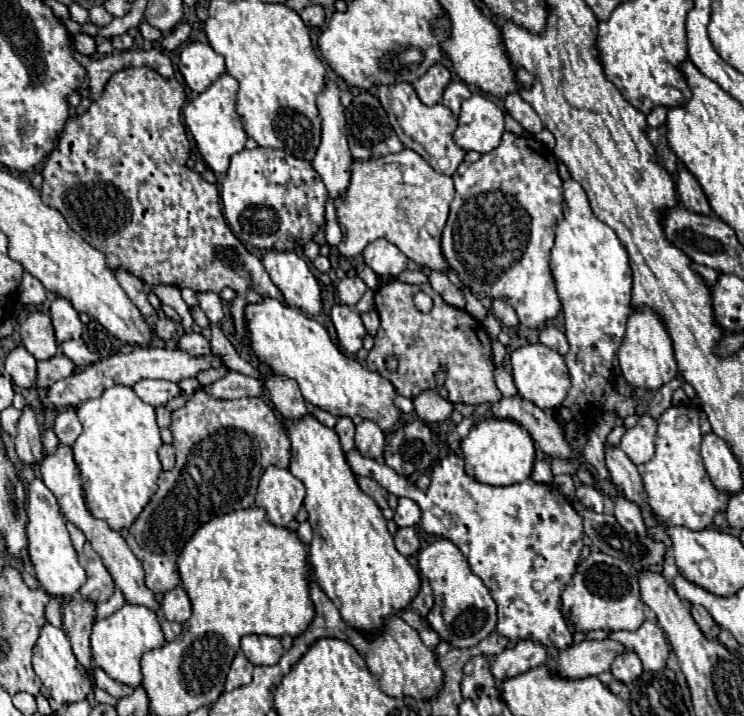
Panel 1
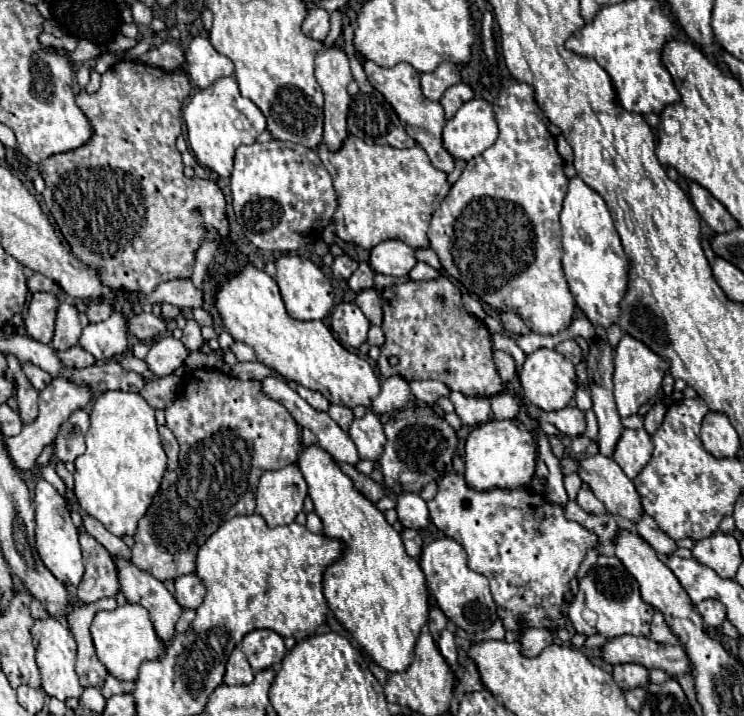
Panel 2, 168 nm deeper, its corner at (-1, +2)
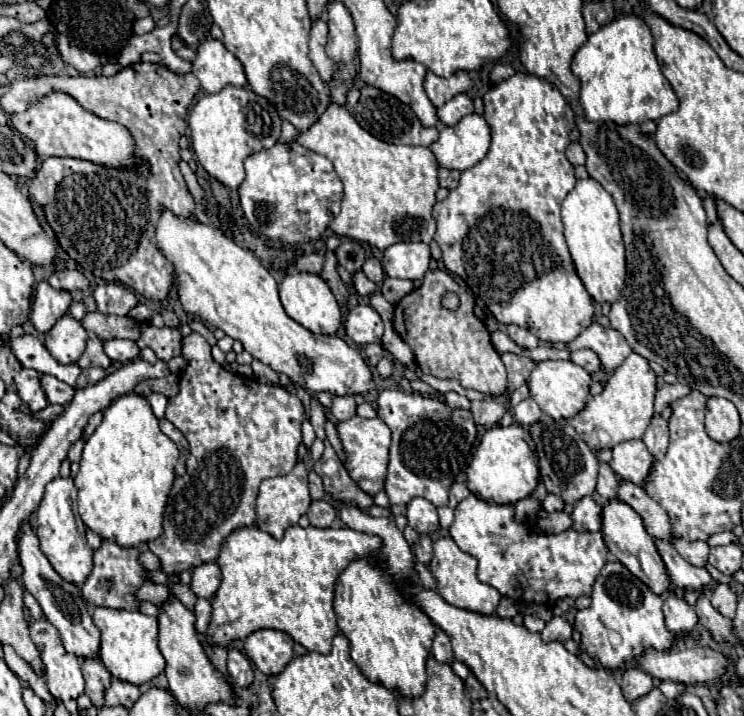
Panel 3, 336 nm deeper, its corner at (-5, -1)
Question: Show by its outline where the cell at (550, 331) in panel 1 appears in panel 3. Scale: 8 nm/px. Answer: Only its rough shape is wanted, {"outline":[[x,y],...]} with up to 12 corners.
{"outline":[[578,350],[570,356],[588,374],[600,372],[602,364],[592,350]]}

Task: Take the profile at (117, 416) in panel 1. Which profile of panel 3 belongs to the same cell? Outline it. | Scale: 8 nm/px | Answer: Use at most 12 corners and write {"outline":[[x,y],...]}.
{"outline":[[146,398],[104,410],[78,514],[134,548],[162,534],[178,462]]}

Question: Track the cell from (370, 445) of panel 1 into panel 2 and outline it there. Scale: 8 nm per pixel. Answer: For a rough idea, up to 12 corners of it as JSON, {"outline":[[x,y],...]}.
{"outline":[[374,411],[348,431],[360,459],[378,461],[386,443]]}

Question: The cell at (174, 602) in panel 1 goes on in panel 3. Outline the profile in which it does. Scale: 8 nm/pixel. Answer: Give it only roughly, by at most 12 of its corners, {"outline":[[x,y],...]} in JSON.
{"outline":[[218,564],[194,568],[190,586],[198,598],[220,588]]}

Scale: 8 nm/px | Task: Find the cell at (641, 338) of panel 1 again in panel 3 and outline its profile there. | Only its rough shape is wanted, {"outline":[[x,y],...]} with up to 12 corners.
{"outline":[[632,352],[570,424],[592,448],[644,436],[656,374]]}

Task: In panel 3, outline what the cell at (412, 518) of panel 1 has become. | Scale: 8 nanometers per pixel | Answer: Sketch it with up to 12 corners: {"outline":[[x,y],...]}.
{"outline":[[414,498],[406,508],[408,526],[418,534],[440,528],[436,506]]}

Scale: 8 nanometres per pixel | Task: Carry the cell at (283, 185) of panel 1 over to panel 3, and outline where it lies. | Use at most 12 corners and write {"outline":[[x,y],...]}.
{"outline":[[296,142],[246,158],[250,230],[286,246],[322,236],[342,182]]}

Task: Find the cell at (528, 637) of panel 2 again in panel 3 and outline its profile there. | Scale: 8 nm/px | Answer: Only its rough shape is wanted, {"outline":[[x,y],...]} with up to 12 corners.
{"outline":[[554,616],[546,622],[542,638],[546,642],[572,638],[568,620]]}

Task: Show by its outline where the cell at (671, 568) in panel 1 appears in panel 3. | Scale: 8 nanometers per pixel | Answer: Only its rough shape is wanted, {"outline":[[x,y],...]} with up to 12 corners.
{"outline":[[642,440],[612,450],[610,466],[626,482],[642,484],[652,456]]}

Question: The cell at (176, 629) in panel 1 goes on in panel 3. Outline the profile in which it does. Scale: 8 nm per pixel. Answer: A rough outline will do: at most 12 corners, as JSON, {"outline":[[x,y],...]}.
{"outline":[[200,598],[194,608],[196,630],[204,634],[210,624],[212,604]]}

